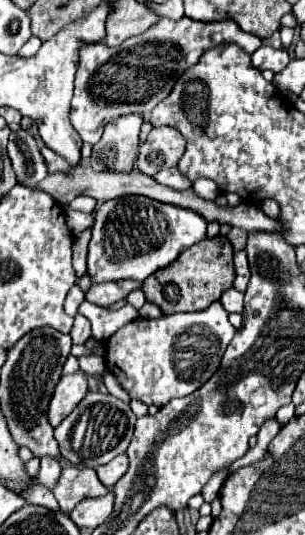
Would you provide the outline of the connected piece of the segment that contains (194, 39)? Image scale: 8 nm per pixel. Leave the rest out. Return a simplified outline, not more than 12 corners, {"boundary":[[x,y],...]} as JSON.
{"boundary":[[235,20],[159,22],[115,48],[81,44],[71,122],[147,116],[205,50],[261,38]]}

